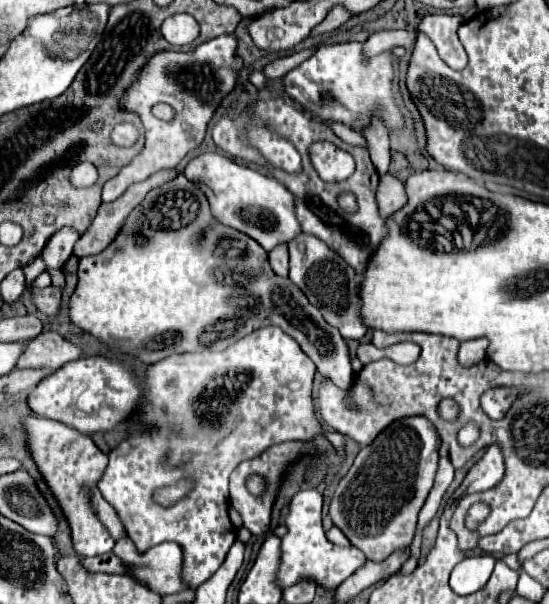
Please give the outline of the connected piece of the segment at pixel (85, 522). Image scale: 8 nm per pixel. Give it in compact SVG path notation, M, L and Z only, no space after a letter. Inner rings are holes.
M30 416L24 422L26 442L32 460L36 462L42 480L46 482L48 490L56 498L68 526L70 526L70 538L74 552L80 556L100 556L114 548L114 540L106 532L106 528L100 524L96 514L90 508L88 488L90 484L98 484L102 470L108 464L108 456L98 450L98 446L92 442L90 436L80 434L74 428L68 428L60 422Z

